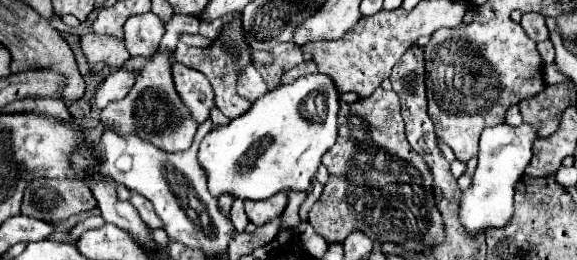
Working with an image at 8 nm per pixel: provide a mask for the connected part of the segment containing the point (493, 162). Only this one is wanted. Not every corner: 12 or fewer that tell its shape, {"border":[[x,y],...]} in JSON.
{"border":[[535,125],[485,127],[461,197],[469,233],[513,217]]}

